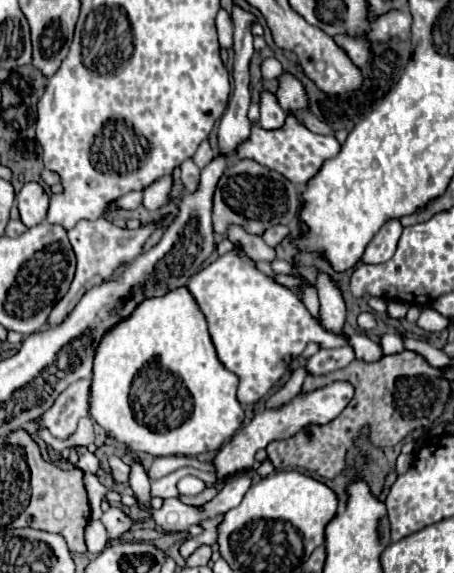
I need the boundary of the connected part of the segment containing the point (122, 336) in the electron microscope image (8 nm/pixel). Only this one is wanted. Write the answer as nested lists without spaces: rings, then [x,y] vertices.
[[[181,287],[163,297],[145,299],[129,319],[105,333],[93,361],[89,413],[107,433],[113,435],[113,439],[125,443],[133,451],[143,451],[155,457],[195,457],[199,453],[219,451],[221,445],[231,441],[241,429],[243,407],[235,397],[237,381],[239,377],[227,371],[217,359],[207,321],[187,287]]]

